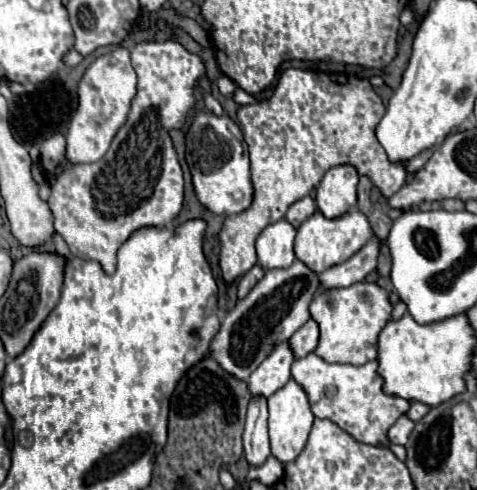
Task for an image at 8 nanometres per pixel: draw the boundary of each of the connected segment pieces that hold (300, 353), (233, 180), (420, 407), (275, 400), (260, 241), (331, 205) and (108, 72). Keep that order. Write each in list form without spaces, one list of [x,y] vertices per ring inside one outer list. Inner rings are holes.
[[[309,319],[303,327],[299,327],[299,331],[289,339],[289,343],[297,359],[309,355],[319,345],[319,325],[313,319]]]
[[[197,113],[187,133],[187,163],[191,167],[197,199],[217,215],[237,215],[249,209],[253,201],[253,183],[249,175],[247,145],[239,125],[227,115],[215,117],[213,113]]]
[[[413,401],[413,403],[411,403],[411,409],[407,411],[407,417],[411,417],[413,421],[419,421],[419,419],[423,419],[429,411],[431,411],[429,405],[419,403],[419,401]]]
[[[289,379],[287,385],[283,385],[281,389],[277,389],[271,397],[269,397],[269,437],[271,437],[271,453],[281,461],[281,463],[289,463],[293,459],[297,459],[297,455],[303,451],[311,425],[313,425],[315,415],[311,413],[309,407],[309,399],[307,393],[303,391],[303,387],[295,381]]]
[[[285,219],[265,227],[257,237],[257,263],[265,271],[275,267],[289,267],[295,259],[293,241],[295,229]]]
[[[353,165],[331,167],[315,193],[317,209],[329,219],[347,213],[357,203],[357,183],[359,173]]]
[[[117,47],[107,55],[97,57],[85,71],[79,81],[79,109],[71,119],[67,131],[67,161],[73,165],[99,161],[115,137],[115,131],[125,123],[127,111],[131,107],[131,99],[135,97],[137,77],[131,67],[129,51],[125,47]]]

